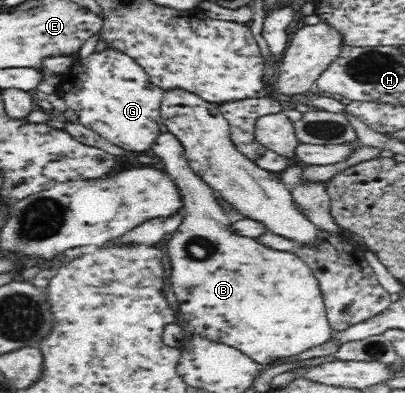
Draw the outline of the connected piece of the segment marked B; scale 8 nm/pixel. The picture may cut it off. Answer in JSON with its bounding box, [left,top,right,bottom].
[150,131,334,365]

